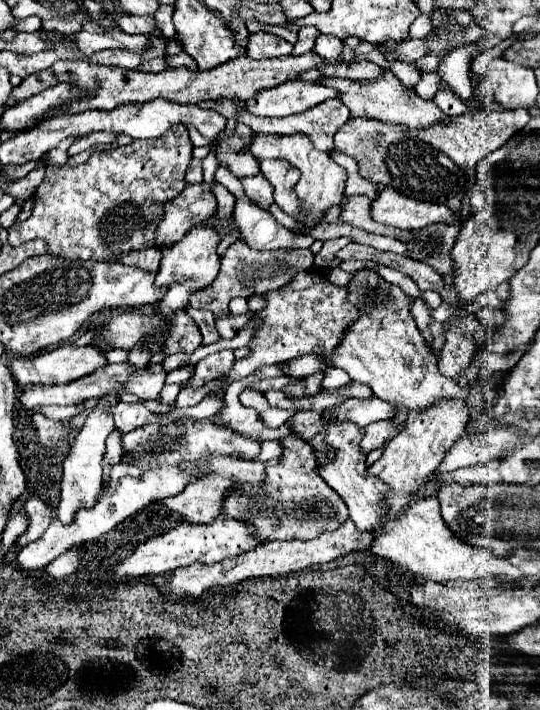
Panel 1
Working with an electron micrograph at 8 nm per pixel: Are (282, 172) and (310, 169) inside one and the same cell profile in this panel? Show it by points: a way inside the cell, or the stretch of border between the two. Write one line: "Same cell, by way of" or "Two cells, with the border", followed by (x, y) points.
Two cells, with the border (259, 161), (272, 158), (287, 160), (300, 171), (300, 179), (294, 186), (294, 191), (301, 202), (301, 213), (303, 216), (302, 220), (298, 220)

